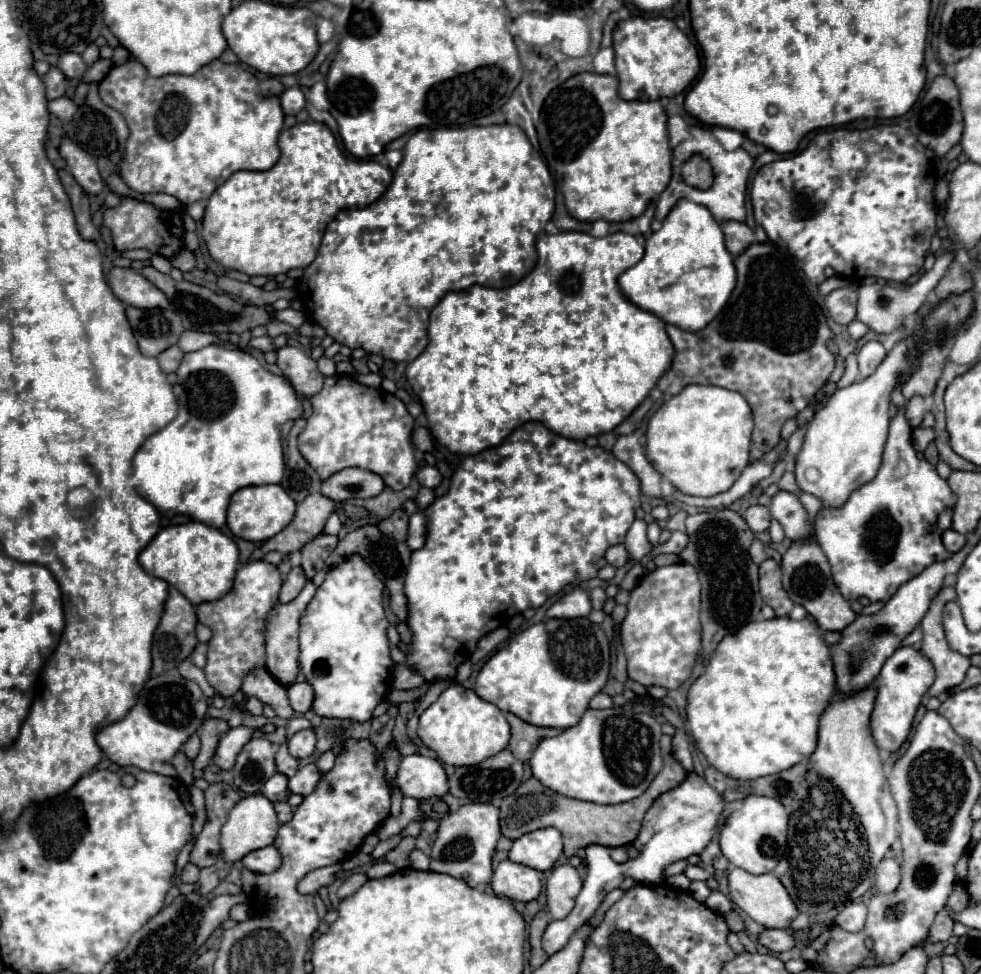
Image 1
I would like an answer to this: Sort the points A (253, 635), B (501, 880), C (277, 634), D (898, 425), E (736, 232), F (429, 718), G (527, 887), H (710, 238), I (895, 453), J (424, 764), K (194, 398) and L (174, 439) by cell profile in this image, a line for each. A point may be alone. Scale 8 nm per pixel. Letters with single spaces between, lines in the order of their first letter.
A
B G
C
D I
E
F
H
J
K L

